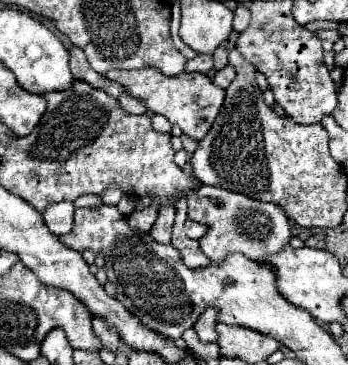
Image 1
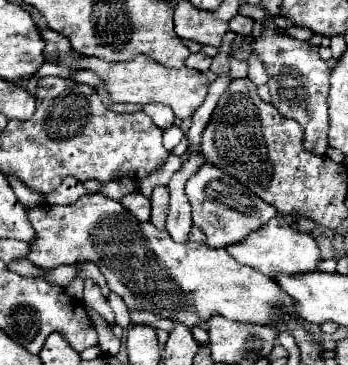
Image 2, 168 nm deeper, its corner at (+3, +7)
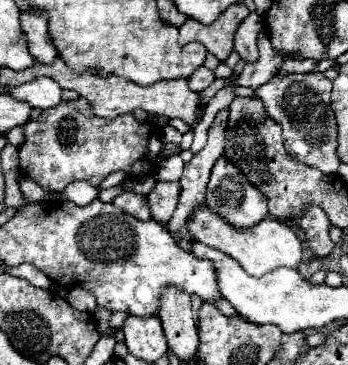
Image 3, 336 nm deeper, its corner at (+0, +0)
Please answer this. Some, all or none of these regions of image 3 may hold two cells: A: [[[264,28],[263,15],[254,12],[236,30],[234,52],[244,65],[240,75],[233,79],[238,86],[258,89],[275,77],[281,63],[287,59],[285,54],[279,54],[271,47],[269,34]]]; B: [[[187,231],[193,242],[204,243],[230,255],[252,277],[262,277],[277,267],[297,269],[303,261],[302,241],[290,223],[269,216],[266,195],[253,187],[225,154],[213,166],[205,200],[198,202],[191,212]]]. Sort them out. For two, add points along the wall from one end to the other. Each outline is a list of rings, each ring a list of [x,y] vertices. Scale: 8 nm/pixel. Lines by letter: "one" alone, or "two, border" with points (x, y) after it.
A: two, border (263, 29), (256, 37), (258, 60), (242, 63)
B: two, border (203, 201), (210, 209), (216, 211), (236, 227), (245, 228), (268, 216)

